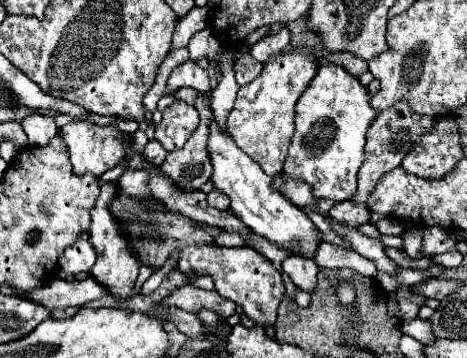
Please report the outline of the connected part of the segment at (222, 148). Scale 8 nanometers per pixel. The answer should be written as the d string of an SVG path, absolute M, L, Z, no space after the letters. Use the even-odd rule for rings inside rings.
M215 118L209 122L209 140L207 140L207 152L213 164L211 182L217 192L229 196L231 212L255 234L267 238L277 248L287 250L295 256L315 258L321 238L317 236L317 228L311 222L311 218L297 208L289 198L285 198L279 190L273 188L273 178L267 176L257 162L253 162L237 144L235 140L225 134L223 128L217 126Z

